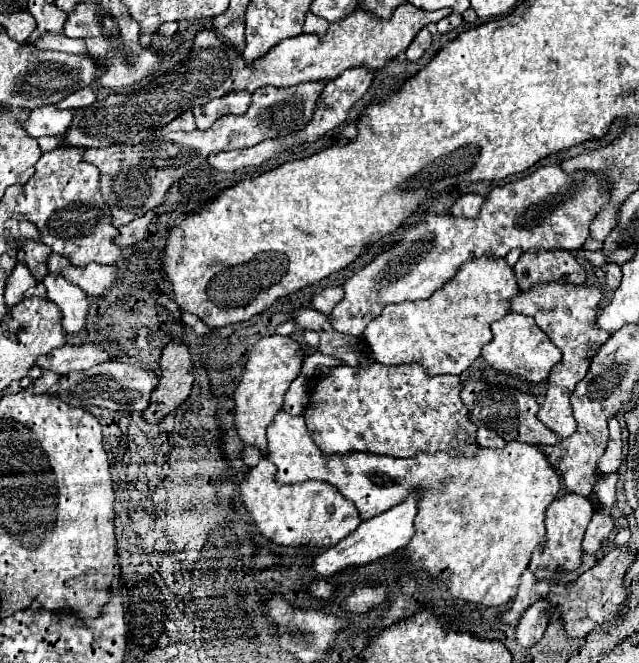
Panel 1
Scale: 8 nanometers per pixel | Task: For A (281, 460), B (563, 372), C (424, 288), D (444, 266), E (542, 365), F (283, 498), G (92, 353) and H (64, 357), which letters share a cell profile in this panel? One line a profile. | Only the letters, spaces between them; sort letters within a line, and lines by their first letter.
A
B
C D
E
F
G H

